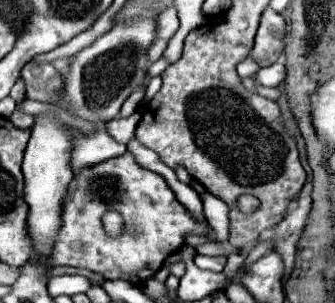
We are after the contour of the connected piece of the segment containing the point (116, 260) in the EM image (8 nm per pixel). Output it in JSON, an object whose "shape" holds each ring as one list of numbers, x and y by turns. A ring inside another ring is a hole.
{"shape":[[126,152,120,158,110,158,106,162,100,162,100,166,90,166,74,172,74,178,68,186,68,192,64,196,64,210,60,214,62,226,58,230,58,236,52,246,52,254,46,260,46,266,76,266,86,268,96,274,100,274,104,280,126,280,130,284,142,284,150,280,162,266,162,262,176,250,180,250,186,244,186,238,196,236,208,236,212,232,210,224,206,220,196,220,174,196,172,188,166,184,166,180,142,166,136,164,134,156],[108,210,118,210,124,218,126,232,112,238,106,234,102,216]]}

